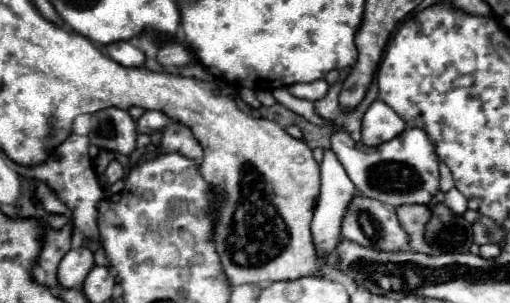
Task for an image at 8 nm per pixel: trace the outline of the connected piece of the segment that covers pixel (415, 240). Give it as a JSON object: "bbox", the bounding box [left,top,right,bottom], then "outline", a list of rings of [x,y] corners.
{"bbox":[396,205,432,253],"outline":[[[400,205],[400,209],[396,209],[396,215],[402,229],[408,233],[410,249],[418,253],[432,253],[430,245],[424,241],[424,227],[430,219],[430,207],[428,205]]]}

